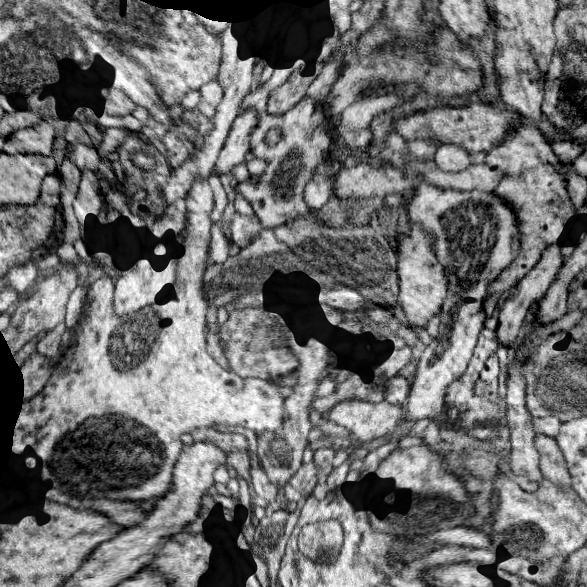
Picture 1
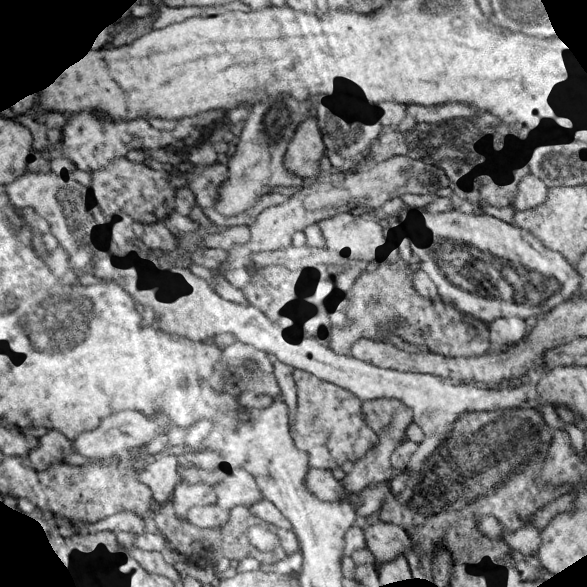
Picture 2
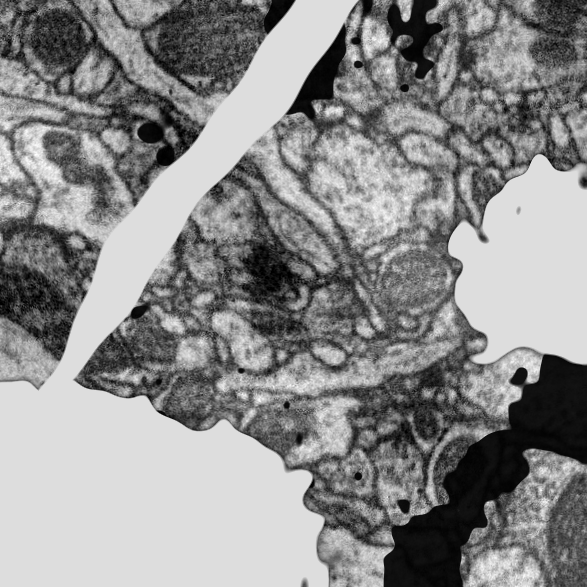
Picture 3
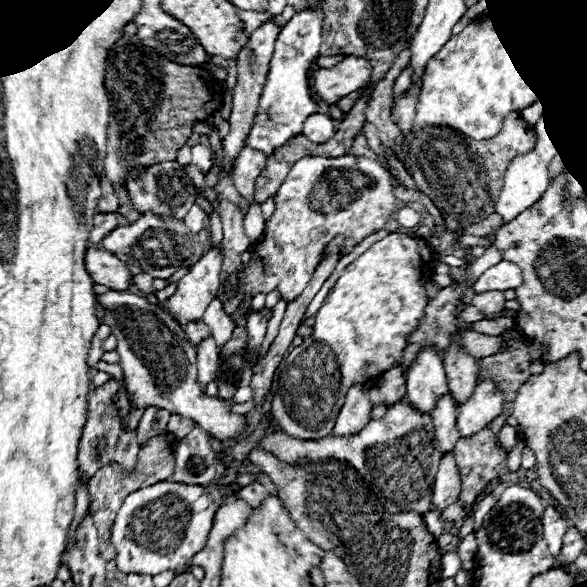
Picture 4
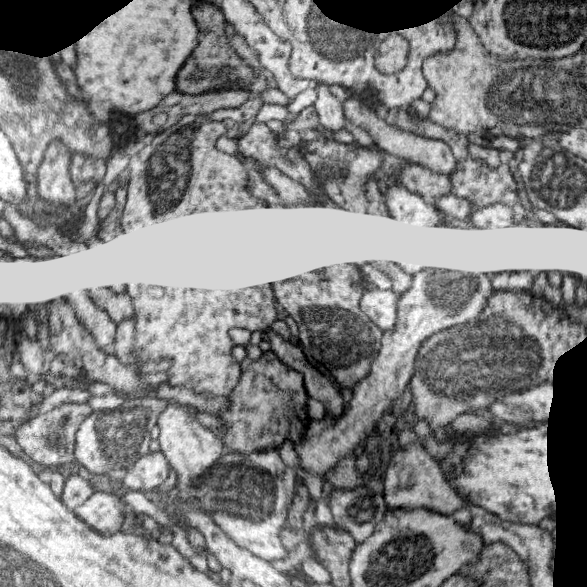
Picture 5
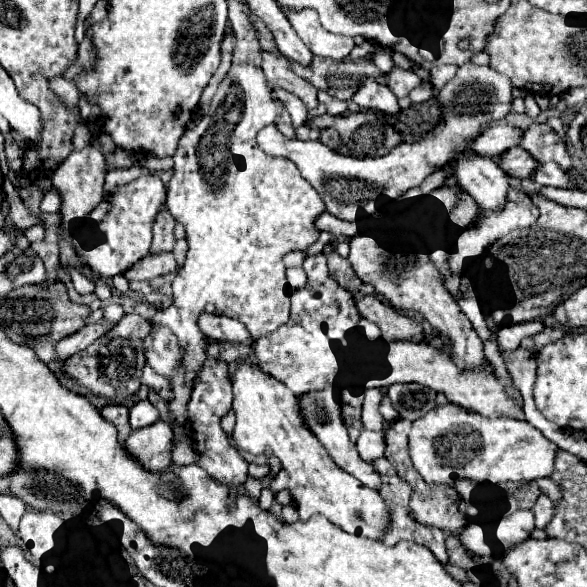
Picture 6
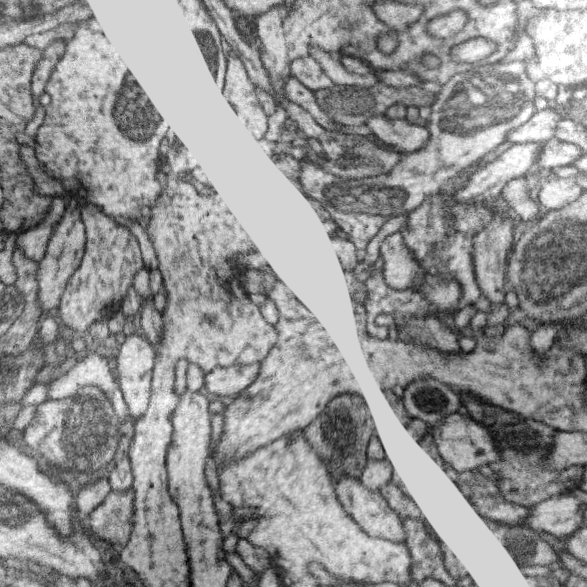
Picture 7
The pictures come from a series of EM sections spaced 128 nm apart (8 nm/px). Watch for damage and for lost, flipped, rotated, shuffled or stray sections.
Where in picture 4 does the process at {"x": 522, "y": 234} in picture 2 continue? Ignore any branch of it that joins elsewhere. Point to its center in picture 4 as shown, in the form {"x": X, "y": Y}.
{"x": 287, "y": 100}

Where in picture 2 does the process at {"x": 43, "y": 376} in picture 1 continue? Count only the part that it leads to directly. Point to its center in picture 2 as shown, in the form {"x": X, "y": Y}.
{"x": 11, "y": 443}

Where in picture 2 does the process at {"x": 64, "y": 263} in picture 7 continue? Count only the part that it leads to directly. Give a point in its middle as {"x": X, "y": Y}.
{"x": 573, "y": 387}

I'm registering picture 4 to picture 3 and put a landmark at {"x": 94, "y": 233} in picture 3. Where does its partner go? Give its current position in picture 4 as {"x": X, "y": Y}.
{"x": 238, "y": 145}

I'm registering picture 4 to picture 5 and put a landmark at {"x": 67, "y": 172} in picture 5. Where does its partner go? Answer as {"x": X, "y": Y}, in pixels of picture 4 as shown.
{"x": 328, "y": 88}

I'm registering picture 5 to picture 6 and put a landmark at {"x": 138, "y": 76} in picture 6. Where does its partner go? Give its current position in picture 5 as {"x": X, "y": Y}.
{"x": 99, "y": 98}

